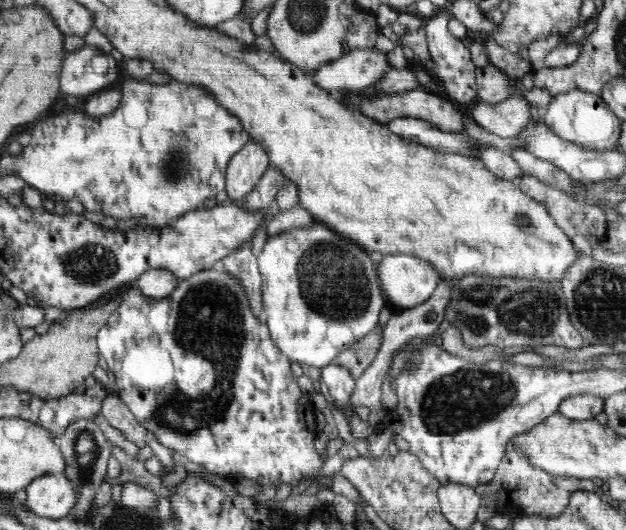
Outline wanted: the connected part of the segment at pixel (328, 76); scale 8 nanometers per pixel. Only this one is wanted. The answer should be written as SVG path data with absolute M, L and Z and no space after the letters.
M375 47L350 49L350 52L343 55L339 60L331 61L329 64L323 64L321 68L314 69L315 74L312 81L318 89L323 89L337 96L345 92L361 91L367 89L369 85L377 83L392 69L387 58L388 54L381 53Z

